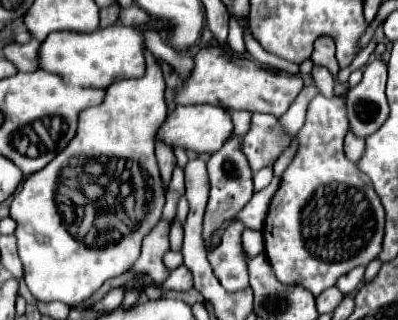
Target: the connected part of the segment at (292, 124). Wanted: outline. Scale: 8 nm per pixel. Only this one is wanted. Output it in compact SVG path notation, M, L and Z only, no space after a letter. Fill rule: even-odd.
M306 86L302 88L302 92L296 96L296 100L292 102L292 106L288 108L288 112L280 118L282 122L282 130L286 130L286 134L290 136L296 136L298 130L302 128L304 124L304 116L306 116L306 108L308 108L308 102L318 94L318 88L316 86Z

